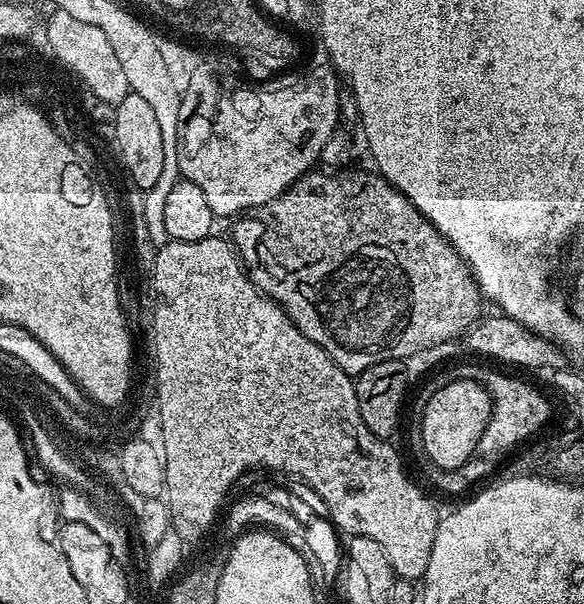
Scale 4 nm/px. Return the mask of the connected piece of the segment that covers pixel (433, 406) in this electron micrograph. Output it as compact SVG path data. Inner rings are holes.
M475 379L455 380L452 384L445 385L440 392L427 397L426 415L422 418L422 450L430 457L429 465L442 470L454 470L460 468L466 461L475 457L480 436L484 436L484 430L488 428L490 413L494 406L490 402L490 393Z

